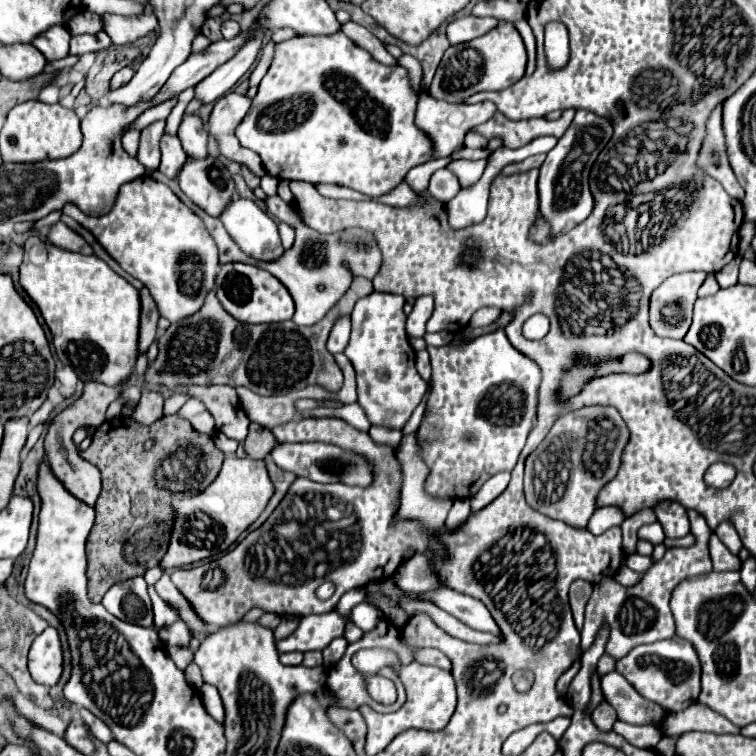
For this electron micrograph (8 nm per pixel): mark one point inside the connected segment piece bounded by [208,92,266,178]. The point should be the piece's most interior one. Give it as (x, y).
(231, 108)

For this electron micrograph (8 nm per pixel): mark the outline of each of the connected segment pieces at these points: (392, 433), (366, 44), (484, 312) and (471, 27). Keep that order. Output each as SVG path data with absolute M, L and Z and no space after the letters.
M372 426L370 428L370 436L380 442L380 444L390 444L390 446L398 446L402 440L402 428L384 428L384 426Z
M348 22L348 24L342 26L342 32L344 32L356 46L360 46L360 48L368 50L370 54L374 54L374 60L378 60L380 64L386 64L386 66L396 64L396 58L392 58L392 56L386 52L384 44L382 44L376 36L372 36L372 32L370 32L368 28L358 26L356 22Z
M480 308L480 310L472 316L470 326L488 326L488 324L492 324L498 316L500 316L500 308Z
M464 16L464 18L456 18L454 22L448 24L448 40L450 44L462 44L462 42L470 42L478 36L484 36L486 32L490 32L498 22L494 18L476 18L476 16Z

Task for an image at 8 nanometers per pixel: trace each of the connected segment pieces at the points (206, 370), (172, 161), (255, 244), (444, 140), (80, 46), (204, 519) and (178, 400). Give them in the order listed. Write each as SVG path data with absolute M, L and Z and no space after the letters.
M356 278L340 302L332 306L328 316L320 324L308 328L296 326L292 320L278 324L242 324L232 318L216 294L210 292L200 312L174 322L158 338L158 356L148 368L148 380L152 386L142 388L142 398L134 410L134 420L140 424L152 424L162 418L162 396L156 392L156 384L176 388L180 384L228 384L232 388L246 386L256 394L274 396L290 390L300 390L310 384L320 384L326 390L336 392L342 386L342 372L334 356L326 350L326 340L332 324L342 314L350 314L356 300L372 292L372 282Z
M164 132L162 140L160 140L160 150L162 150L162 164L160 164L158 170L162 174L166 174L168 178L176 180L178 170L186 162L186 152L184 152L178 136L172 136L172 134Z
M232 200L220 214L220 220L232 240L250 256L260 260L276 260L284 252L276 222L262 212L254 200Z
M422 92L420 102L418 102L418 112L416 112L416 124L418 124L418 128L422 128L430 136L434 150L436 150L436 156L450 156L458 146L464 144L464 136L472 128L488 122L494 114L496 114L496 104L492 104L488 100L472 104L472 106L468 106L468 104L448 104L444 100L432 100L432 96Z
M98 32L98 34L82 34L82 36L72 36L70 40L70 54L72 56L82 56L88 52L100 52L104 48L108 48L112 42L106 36L106 32Z
M224 458L220 474L204 492L184 500L172 500L172 514L176 516L176 524L172 526L168 552L162 558L160 568L182 568L212 558L214 554L224 554L260 516L272 498L272 492L274 486L264 462L252 458Z
M174 394L172 398L166 398L164 400L164 416L176 414L188 400L190 400L190 396L184 396L184 394Z

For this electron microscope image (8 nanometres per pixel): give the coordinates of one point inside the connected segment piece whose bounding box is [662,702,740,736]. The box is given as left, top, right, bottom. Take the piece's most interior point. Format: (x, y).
(698, 717)

